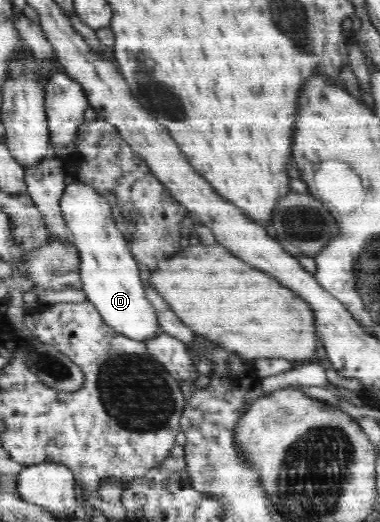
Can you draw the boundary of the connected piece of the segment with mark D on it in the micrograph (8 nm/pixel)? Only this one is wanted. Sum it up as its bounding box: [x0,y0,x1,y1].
[60,179,163,342]

